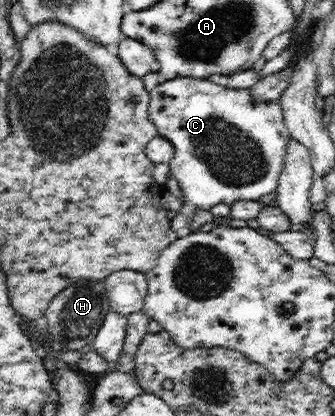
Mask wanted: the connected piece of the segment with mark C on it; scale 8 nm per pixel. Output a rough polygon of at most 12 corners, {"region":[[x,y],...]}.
{"region":[[178,78],[149,115],[196,211],[277,191],[284,104]]}

